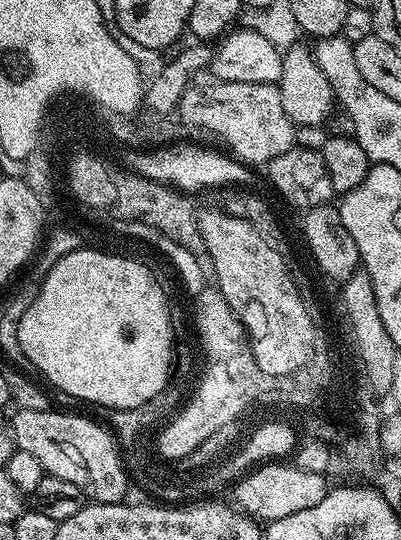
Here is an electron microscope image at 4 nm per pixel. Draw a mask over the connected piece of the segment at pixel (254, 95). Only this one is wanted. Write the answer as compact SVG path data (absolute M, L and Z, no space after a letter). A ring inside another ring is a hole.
M215 80L203 88L204 104L193 108L196 129L204 128L227 143L226 151L245 165L266 166L273 158L296 147L297 125L285 114L278 84Z

